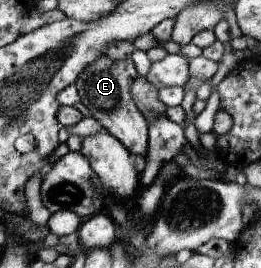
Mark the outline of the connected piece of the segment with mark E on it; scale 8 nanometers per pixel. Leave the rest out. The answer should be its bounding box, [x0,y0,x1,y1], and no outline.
[74,53,148,156]

